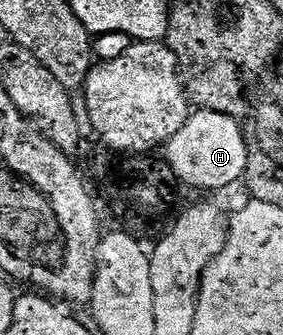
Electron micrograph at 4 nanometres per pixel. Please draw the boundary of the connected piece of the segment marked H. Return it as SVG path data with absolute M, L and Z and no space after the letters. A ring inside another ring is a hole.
M195 109L184 128L165 143L164 160L176 172L179 183L195 186L198 190L226 190L233 182L243 181L248 152L242 127L234 118L215 110Z

